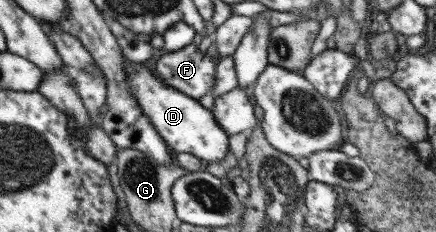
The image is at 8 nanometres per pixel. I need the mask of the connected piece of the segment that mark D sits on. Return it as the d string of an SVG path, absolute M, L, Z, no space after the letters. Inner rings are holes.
M124 57L123 69L127 75L127 87L131 91L138 108L146 116L150 125L173 153L189 153L208 163L219 162L228 150L228 135L216 124L208 109L201 107L196 100L160 81L151 69Z

